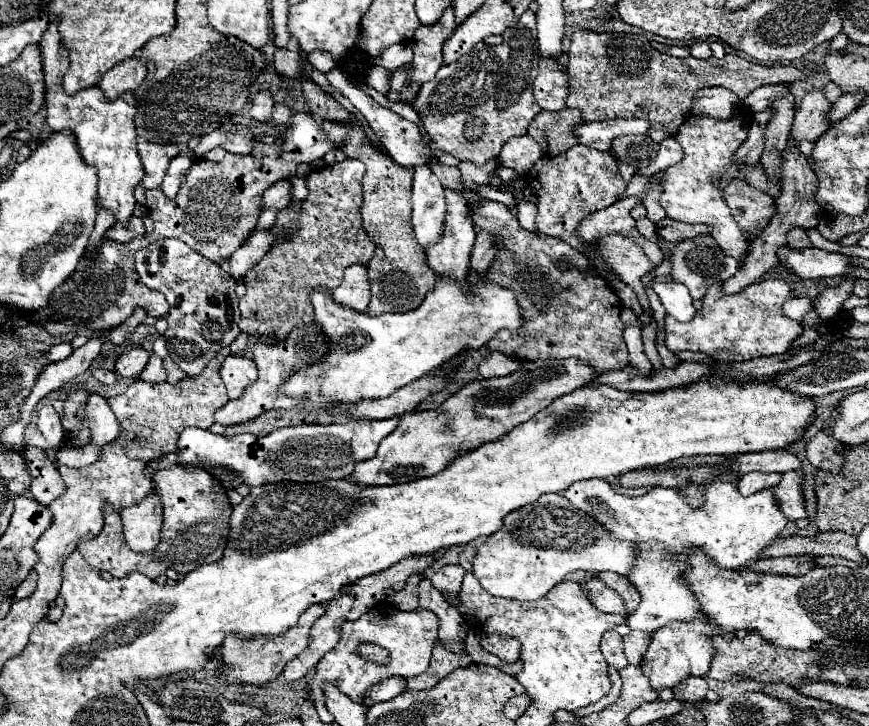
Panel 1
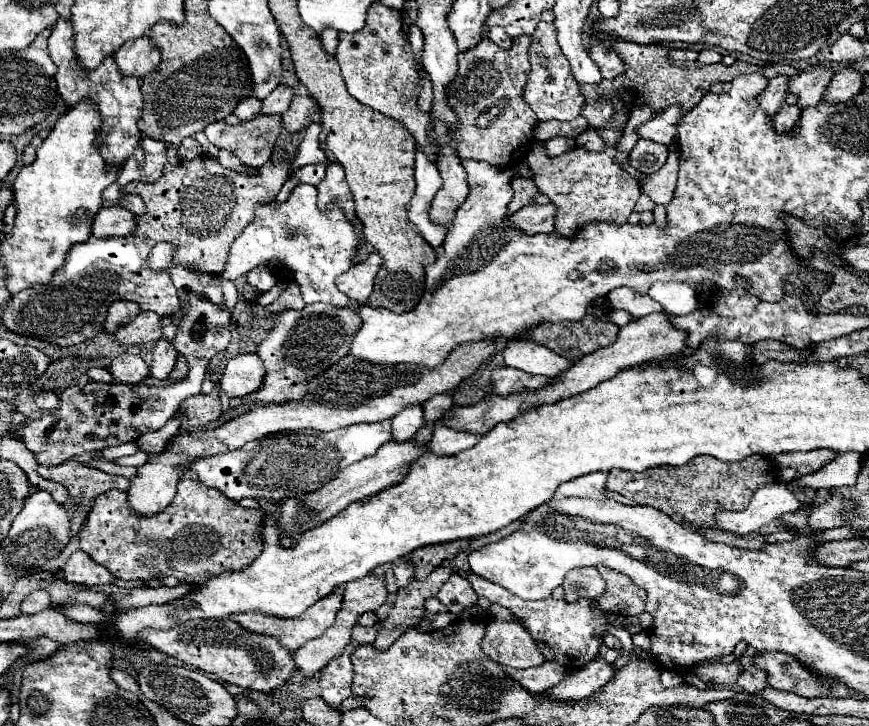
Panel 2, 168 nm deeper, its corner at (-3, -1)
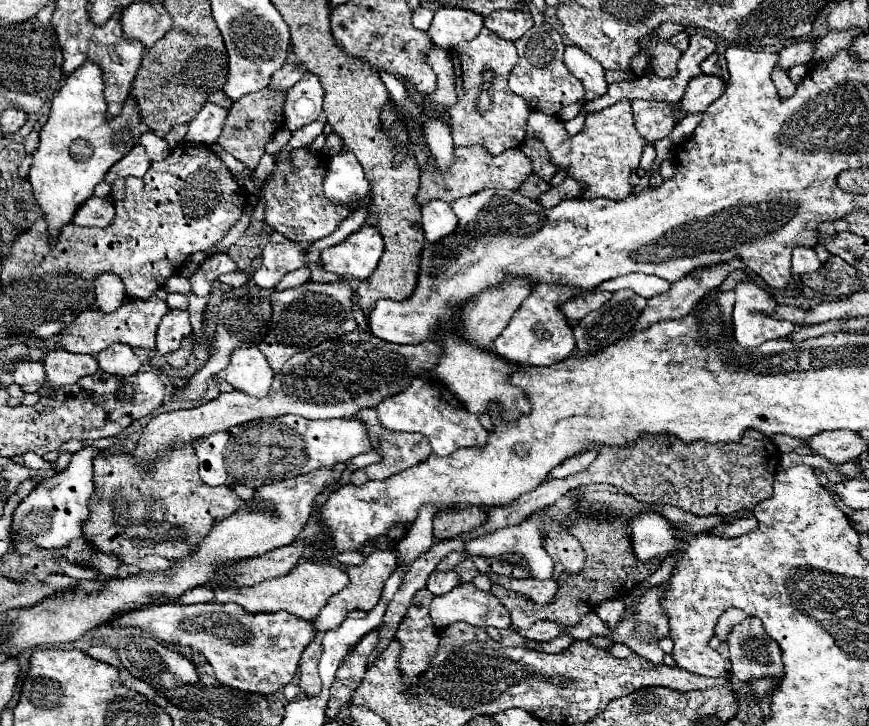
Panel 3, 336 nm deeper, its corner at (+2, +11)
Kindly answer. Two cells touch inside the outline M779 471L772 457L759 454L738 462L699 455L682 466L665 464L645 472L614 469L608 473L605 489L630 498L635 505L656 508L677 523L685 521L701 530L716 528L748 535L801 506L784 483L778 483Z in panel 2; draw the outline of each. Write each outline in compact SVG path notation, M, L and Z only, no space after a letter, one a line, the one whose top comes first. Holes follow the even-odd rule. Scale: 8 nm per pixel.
M753 454L738 462L725 462L699 455L682 466L656 466L645 472L614 469L608 473L605 489L630 498L635 505L656 508L674 522L689 522L701 530L714 529L716 514L740 511L751 503L758 488L778 483L780 468L772 457Z
M775 483L758 488L747 508L718 512L715 528L738 535L757 533L759 528L777 521L781 514L795 512L800 506L784 483Z

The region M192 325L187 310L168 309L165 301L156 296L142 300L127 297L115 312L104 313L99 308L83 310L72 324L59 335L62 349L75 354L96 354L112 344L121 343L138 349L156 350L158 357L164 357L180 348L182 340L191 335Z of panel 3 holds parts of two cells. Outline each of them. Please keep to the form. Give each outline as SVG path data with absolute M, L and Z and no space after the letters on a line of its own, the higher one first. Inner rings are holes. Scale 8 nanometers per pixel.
M156 296L145 300L127 297L124 304L121 304L115 312L104 313L99 308L83 310L72 324L63 329L58 341L62 344L62 349L70 353L91 354L94 357L116 343L132 348L154 350L158 323L166 313L168 313L166 302Z
M168 309L160 319L155 338L158 357L164 357L180 348L182 340L191 335L192 325L187 310Z

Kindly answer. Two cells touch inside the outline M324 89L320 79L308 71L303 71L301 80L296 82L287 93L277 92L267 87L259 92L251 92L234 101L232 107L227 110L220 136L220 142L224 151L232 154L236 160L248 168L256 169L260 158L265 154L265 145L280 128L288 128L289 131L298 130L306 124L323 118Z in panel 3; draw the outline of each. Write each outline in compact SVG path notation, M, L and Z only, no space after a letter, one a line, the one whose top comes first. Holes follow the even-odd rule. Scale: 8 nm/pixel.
M303 71L301 80L286 93L283 106L285 128L298 130L323 118L324 96L320 79L311 72Z
M267 87L259 92L251 92L234 101L232 107L227 110L220 136L220 142L224 151L232 154L236 160L248 168L256 169L260 158L265 154L265 145L280 128L285 127L283 106L286 93L277 92Z

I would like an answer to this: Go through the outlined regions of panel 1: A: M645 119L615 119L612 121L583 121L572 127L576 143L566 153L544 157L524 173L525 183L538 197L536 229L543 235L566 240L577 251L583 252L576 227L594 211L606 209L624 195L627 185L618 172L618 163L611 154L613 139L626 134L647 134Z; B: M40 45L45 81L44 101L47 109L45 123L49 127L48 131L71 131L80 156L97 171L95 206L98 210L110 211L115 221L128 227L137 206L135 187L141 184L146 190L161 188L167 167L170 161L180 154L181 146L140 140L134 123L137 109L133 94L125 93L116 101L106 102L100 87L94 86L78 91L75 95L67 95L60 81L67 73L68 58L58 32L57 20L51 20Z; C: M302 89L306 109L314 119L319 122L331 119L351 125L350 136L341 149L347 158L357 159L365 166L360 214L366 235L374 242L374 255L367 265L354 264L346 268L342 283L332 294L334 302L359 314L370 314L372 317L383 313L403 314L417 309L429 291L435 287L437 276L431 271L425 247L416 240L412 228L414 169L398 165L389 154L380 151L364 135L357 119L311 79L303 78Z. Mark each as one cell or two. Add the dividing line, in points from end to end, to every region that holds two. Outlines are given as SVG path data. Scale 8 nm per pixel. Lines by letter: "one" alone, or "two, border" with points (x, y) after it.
A: two, border (576, 143), (593, 148), (610, 152)
B: two, border (140, 141), (136, 144), (136, 150), (144, 172), (141, 183)
C: two, border (366, 265), (366, 278), (370, 293), (367, 312)

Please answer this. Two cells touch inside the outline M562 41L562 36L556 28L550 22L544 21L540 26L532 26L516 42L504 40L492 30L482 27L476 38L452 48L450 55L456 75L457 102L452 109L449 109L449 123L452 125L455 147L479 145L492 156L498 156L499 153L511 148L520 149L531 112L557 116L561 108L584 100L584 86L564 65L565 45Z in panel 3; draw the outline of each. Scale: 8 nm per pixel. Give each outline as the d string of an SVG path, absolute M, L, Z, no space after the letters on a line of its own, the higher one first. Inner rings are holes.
M544 21L540 26L532 26L522 38L513 42L519 60L510 72L509 88L513 94L522 96L532 111L557 116L561 108L585 99L584 86L564 65L565 45L562 41L556 28Z
M482 27L476 38L457 44L450 55L456 75L457 102L449 109L449 123L455 147L482 146L492 156L523 145L532 109L522 96L510 91L508 78L519 60L513 42Z

